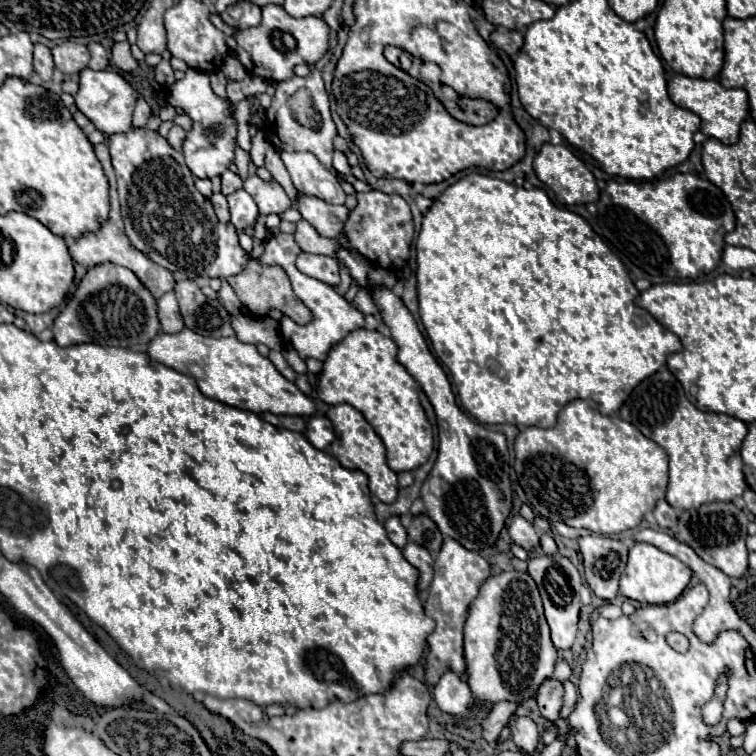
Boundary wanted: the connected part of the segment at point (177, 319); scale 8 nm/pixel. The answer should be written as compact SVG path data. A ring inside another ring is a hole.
M166 292L158 300L158 318L162 324L162 332L182 332L184 330L184 320L180 316L174 292Z

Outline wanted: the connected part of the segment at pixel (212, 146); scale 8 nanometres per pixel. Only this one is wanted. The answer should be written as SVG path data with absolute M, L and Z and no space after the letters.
M188 68L186 76L174 82L174 96L172 96L172 86L170 86L168 102L172 106L180 106L192 118L192 130L186 134L186 140L184 140L184 158L192 174L198 178L214 178L214 176L224 174L234 162L238 122L236 122L230 102L212 92L210 76L206 72Z

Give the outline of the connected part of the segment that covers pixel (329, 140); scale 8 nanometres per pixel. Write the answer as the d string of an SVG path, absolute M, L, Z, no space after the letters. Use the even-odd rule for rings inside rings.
M312 68L308 78L290 78L276 86L276 94L272 98L272 106L264 116L264 132L272 146L280 152L312 152L324 168L332 170L332 154L334 154L334 138L338 136L336 124L330 114L330 100L322 82L320 72Z

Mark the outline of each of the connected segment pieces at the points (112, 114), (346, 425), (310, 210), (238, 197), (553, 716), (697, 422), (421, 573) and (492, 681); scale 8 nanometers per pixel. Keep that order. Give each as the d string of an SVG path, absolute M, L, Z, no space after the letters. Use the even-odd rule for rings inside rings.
M84 68L80 72L80 90L76 94L76 106L102 134L112 136L118 132L130 132L134 104L136 104L136 92L120 74L108 70L94 72L90 68Z
M338 404L332 406L328 412L328 418L334 424L336 440L330 446L330 454L348 470L360 470L368 476L368 486L370 492L382 500L384 504L392 504L398 496L398 478L396 472L386 464L386 448L380 440L380 436L374 432L374 428L366 422L366 418L352 408L350 404Z
M298 194L298 210L304 220L308 220L322 236L340 236L350 210L346 206L334 206L320 198Z
M236 190L228 196L228 206L232 214L232 224L238 232L250 232L258 218L258 206L246 190Z
M546 680L540 690L538 690L538 708L540 714L548 720L548 722L556 722L560 716L560 708L562 708L562 684L556 680Z
M664 366L644 382L640 382L628 400L620 408L620 418L634 424L646 438L660 444L668 458L670 458L670 482L666 490L666 502L676 510L692 510L702 504L710 502L732 502L734 498L742 496L746 486L744 472L742 472L742 458L740 446L748 434L748 428L742 420L732 418L728 414L714 414L702 412L684 394L682 384L674 378L674 374Z
M408 542L404 546L402 554L418 570L416 588L418 588L418 592L424 592L430 586L430 582L432 582L432 564L434 564L432 554L424 546L418 546L414 542Z
M500 572L484 580L478 598L470 606L464 626L464 652L468 664L468 686L474 698L482 700L484 704L496 704L500 700L524 704L526 700L530 700L532 692L542 684L542 680L552 674L556 662L556 648L550 640L538 588L528 572Z

